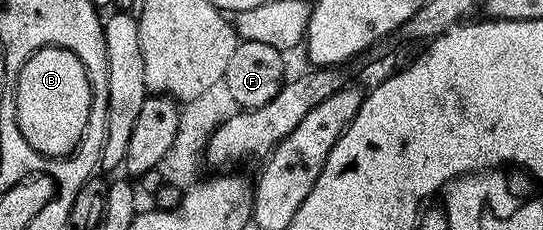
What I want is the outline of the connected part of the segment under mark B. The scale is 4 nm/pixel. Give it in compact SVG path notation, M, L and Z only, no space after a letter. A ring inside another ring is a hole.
M72 47L52 49L52 53L42 51L34 61L30 61L28 69L22 77L20 87L20 121L24 129L24 137L30 139L30 143L50 153L54 166L59 166L67 159L73 158L76 152L82 152L84 143L87 142L88 130L94 126L93 112L96 109L96 100L99 98L98 83L91 72L86 70L87 63L79 51L73 51Z

